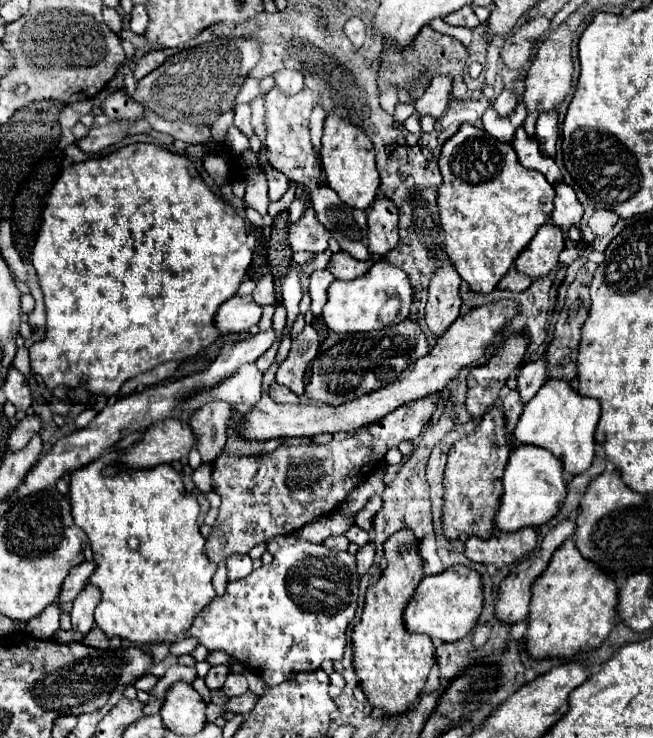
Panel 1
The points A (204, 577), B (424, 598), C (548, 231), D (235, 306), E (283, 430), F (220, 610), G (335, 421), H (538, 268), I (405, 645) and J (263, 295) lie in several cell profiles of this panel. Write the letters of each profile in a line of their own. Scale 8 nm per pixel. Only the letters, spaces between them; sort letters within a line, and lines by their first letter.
A
B
C H
D
E G
F
I
J

